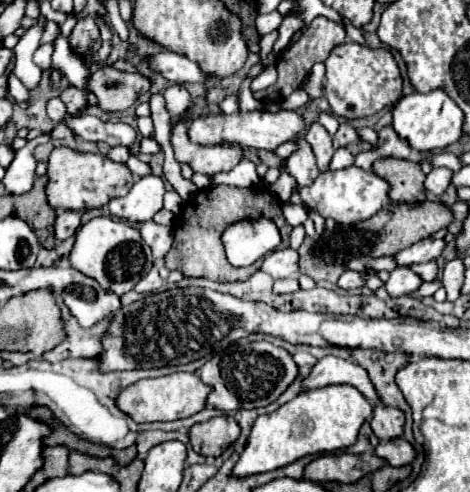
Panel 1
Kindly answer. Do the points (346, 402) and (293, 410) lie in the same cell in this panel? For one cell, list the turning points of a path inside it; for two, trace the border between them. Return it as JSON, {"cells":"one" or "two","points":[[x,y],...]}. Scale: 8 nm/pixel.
{"cells":"one","points":[[319,404]]}

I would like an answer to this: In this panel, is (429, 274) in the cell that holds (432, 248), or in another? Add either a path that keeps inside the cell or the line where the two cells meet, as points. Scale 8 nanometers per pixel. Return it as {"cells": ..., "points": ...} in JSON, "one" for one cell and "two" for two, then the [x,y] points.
{"cells":"two","points":[[409,266],[412,266],[413,264],[428,263],[428,261],[436,260]]}

